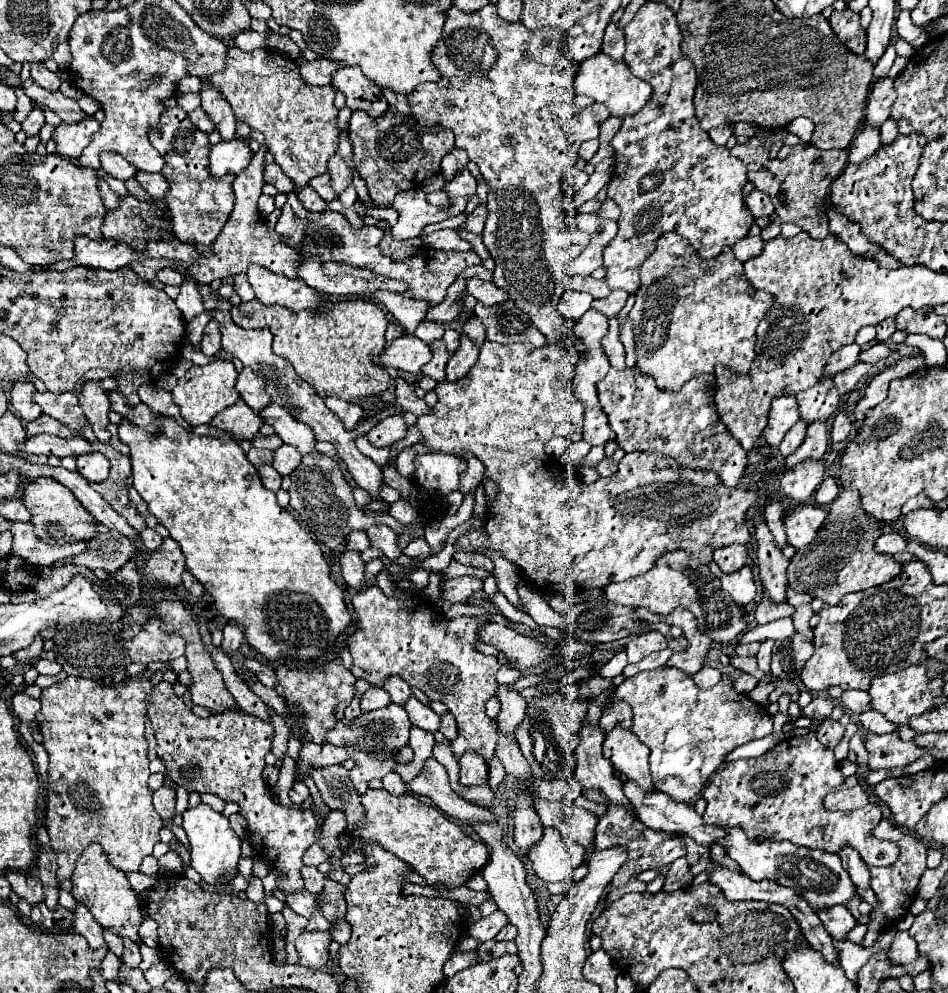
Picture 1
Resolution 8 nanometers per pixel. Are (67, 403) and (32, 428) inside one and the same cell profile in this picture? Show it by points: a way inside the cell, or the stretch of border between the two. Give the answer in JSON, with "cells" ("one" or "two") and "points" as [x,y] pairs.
{"cells":"two","points":[[42,414],[50,415],[51,417],[54,417],[57,421],[61,421],[63,425],[66,425],[69,429],[72,429],[76,434]]}

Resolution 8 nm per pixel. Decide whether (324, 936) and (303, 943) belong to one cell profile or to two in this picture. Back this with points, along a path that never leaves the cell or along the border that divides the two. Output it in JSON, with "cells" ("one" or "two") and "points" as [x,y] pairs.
{"cells":"one","points":[[313,939]]}

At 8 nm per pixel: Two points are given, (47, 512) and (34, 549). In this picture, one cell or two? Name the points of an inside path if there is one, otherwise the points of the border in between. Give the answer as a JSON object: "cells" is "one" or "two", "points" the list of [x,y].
{"cells":"two","points":[[30,522],[30,524],[33,526],[35,535],[45,543],[50,543],[54,546],[63,546],[64,544],[78,543],[79,541],[88,542]]}

